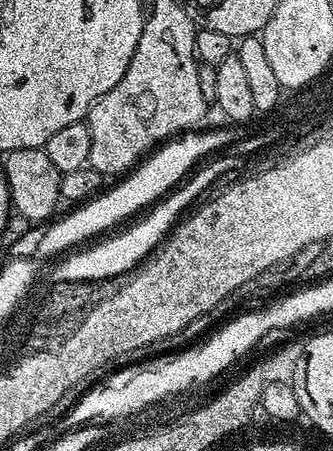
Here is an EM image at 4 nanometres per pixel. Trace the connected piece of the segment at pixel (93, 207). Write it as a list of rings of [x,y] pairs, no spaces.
[[[212,129],[209,133],[189,131],[169,140],[167,143],[161,144],[151,156],[141,160],[127,176],[117,180],[120,182],[109,193],[107,191],[101,192],[99,195],[83,202],[79,207],[73,208],[76,210],[69,217],[62,218],[57,225],[49,224],[47,226],[49,229],[40,237],[39,256],[42,257],[48,253],[48,250],[53,250],[54,247],[61,247],[62,239],[78,239],[93,230],[100,229],[101,226],[109,225],[109,222],[115,223],[117,218],[123,217],[131,209],[140,213],[145,205],[148,207],[153,204],[153,193],[167,194],[173,187],[179,186],[205,158],[212,155],[207,155],[207,153],[222,148],[224,144],[225,148],[229,141],[230,136],[228,137],[226,130]]]

